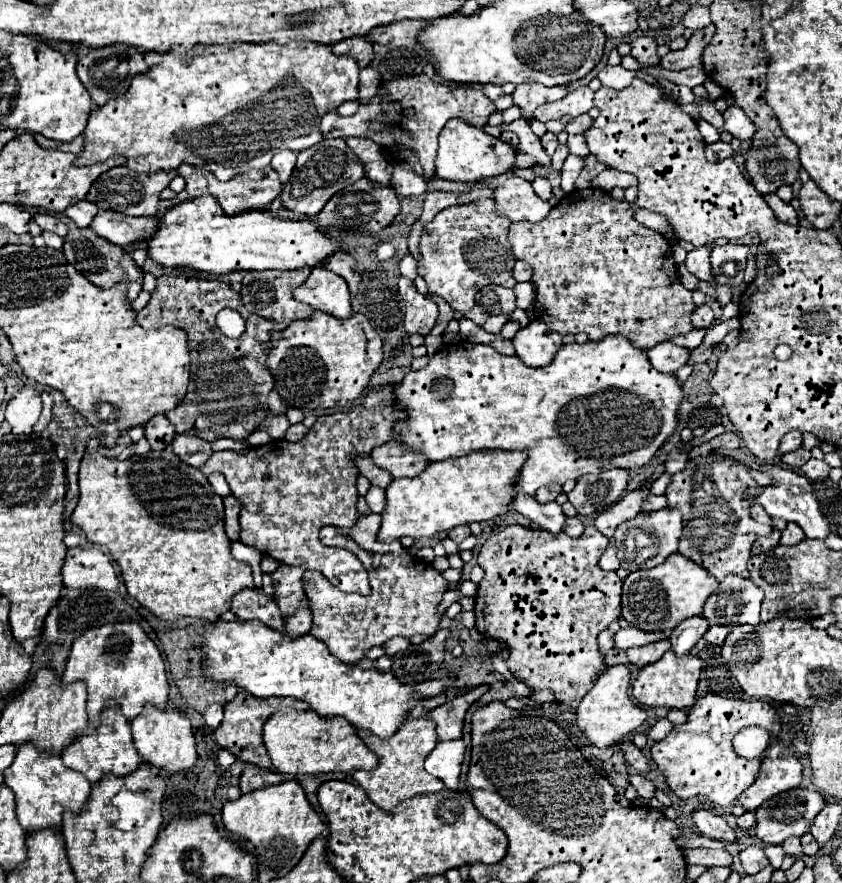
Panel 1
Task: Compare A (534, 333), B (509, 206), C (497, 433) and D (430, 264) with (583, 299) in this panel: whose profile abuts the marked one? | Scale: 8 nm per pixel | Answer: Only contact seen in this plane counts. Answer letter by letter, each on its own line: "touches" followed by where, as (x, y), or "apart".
A: touches (549, 327)
B: touches (534, 222)
C: touches (624, 336)
D: touches (511, 242)

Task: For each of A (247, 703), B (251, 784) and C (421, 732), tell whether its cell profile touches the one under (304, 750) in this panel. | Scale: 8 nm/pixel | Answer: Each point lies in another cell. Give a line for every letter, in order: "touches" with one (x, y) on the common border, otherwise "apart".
A: touches (267, 720)
B: touches (278, 772)
C: touches (370, 750)

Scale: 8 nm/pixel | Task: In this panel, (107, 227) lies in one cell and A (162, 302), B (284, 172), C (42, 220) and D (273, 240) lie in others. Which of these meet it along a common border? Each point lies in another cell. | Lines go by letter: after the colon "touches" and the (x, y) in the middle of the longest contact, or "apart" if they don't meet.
A: apart
B: apart
C: apart
D: touches (155, 232)

